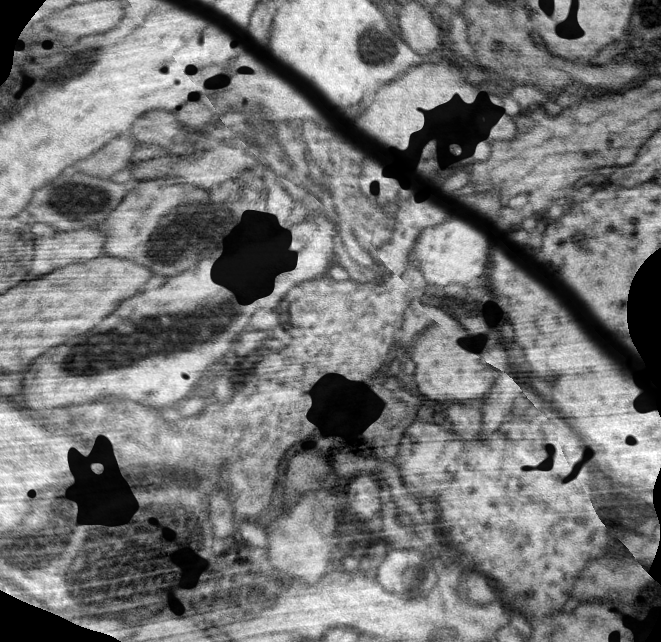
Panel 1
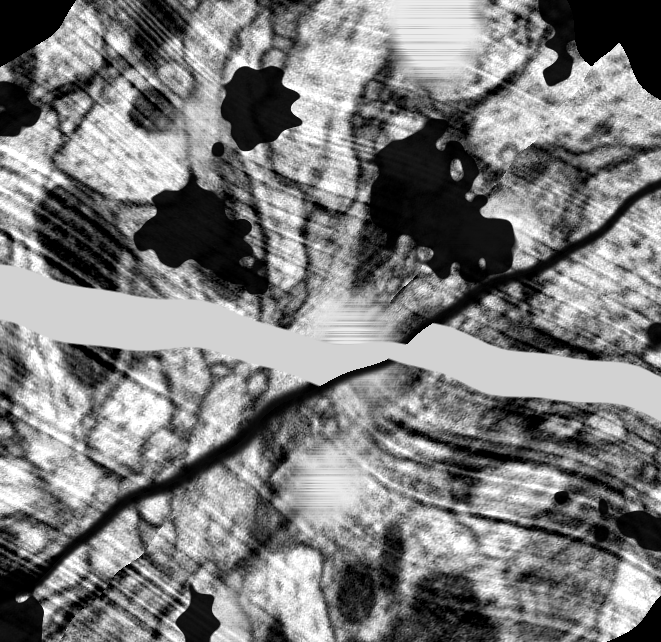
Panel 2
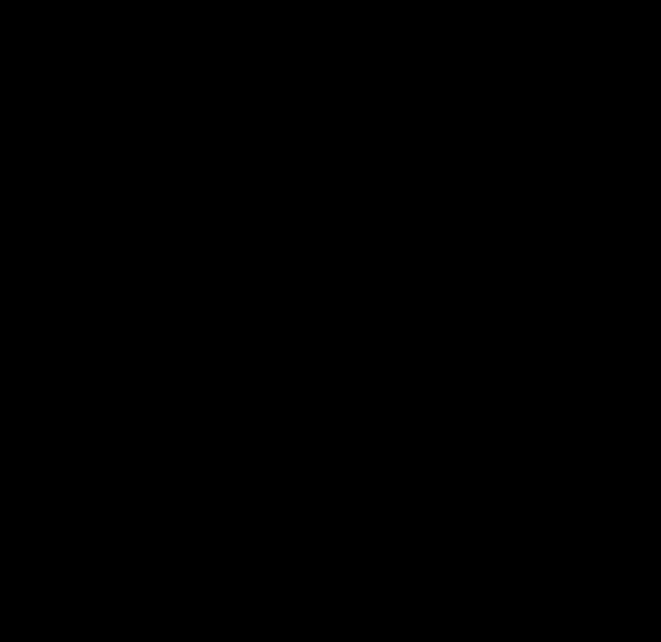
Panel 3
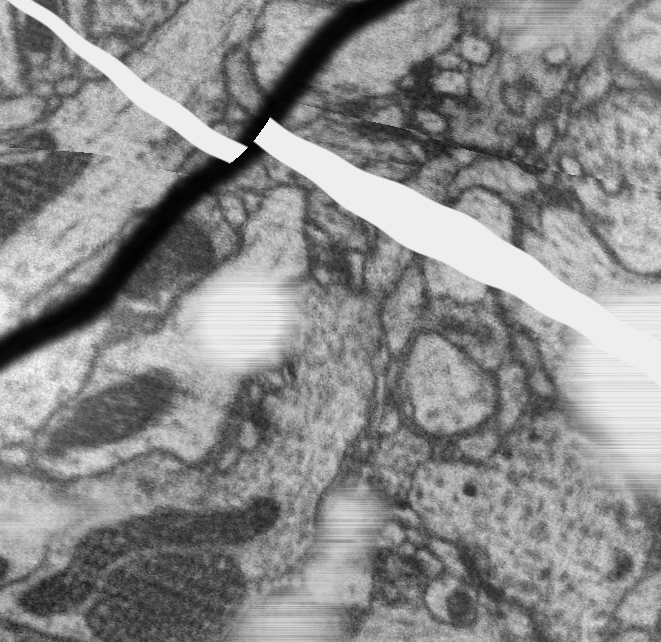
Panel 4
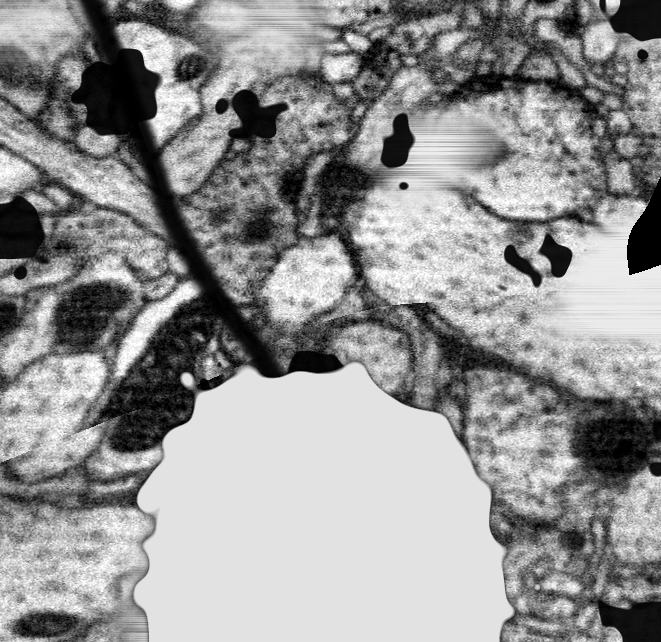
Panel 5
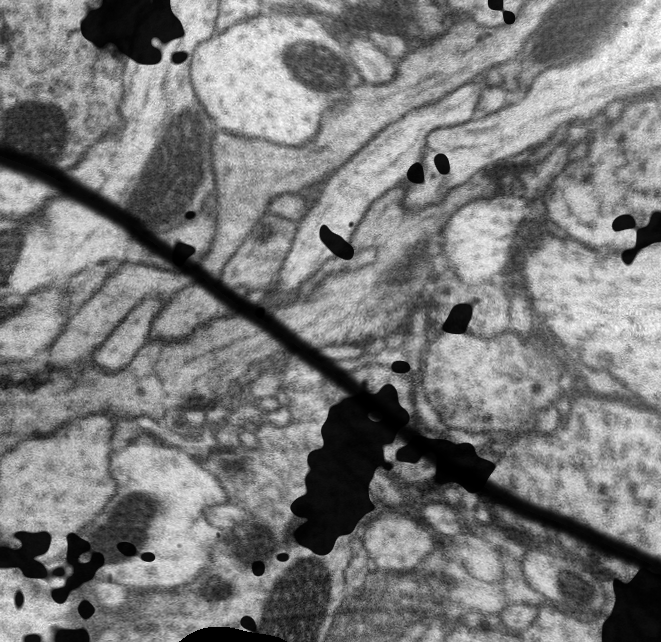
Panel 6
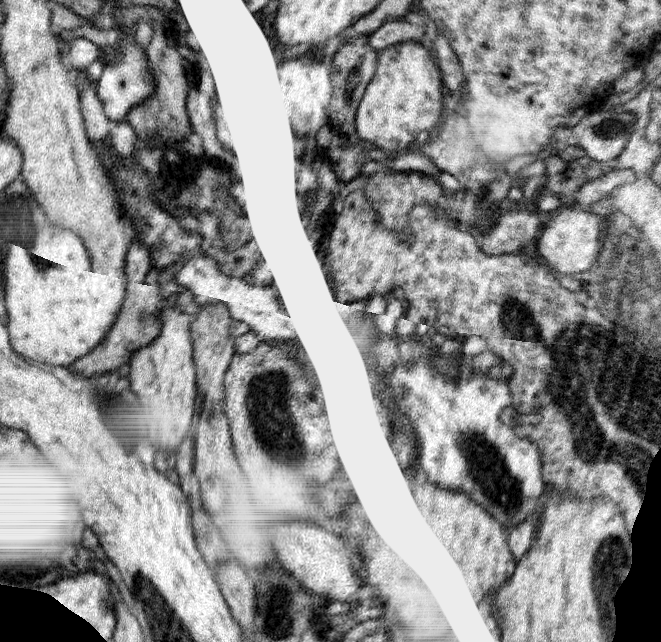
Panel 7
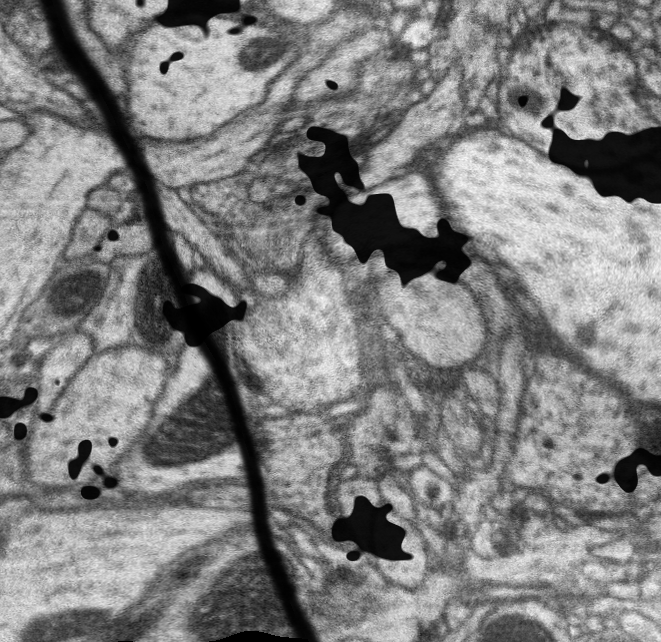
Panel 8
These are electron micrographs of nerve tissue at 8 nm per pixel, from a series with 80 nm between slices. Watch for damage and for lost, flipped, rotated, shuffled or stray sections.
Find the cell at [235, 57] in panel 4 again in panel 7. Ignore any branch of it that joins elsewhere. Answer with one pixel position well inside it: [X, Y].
[45, 113]

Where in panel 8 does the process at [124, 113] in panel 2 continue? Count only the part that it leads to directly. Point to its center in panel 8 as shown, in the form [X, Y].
[197, 76]

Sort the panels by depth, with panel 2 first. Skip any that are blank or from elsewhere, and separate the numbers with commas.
2, 6, 7, 4, 1, 8, 5

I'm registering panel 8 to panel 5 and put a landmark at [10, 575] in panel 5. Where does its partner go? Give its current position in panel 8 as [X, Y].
[44, 579]

